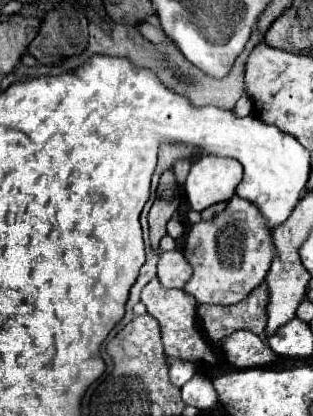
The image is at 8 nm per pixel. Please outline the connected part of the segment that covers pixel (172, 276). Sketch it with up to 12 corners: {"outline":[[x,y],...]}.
{"outline":[[179,250],[161,252],[157,278],[183,288],[193,270]]}

